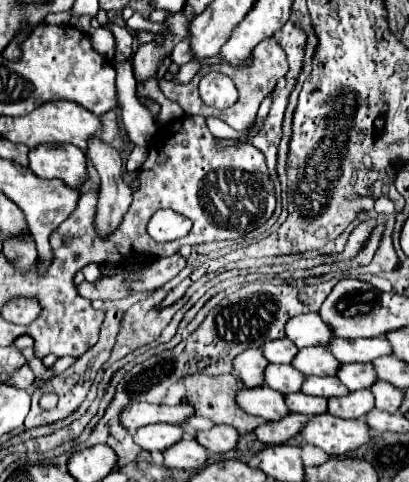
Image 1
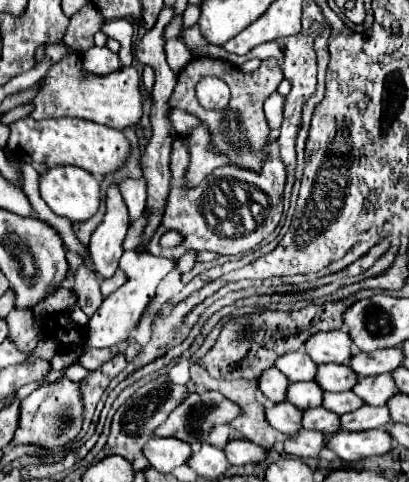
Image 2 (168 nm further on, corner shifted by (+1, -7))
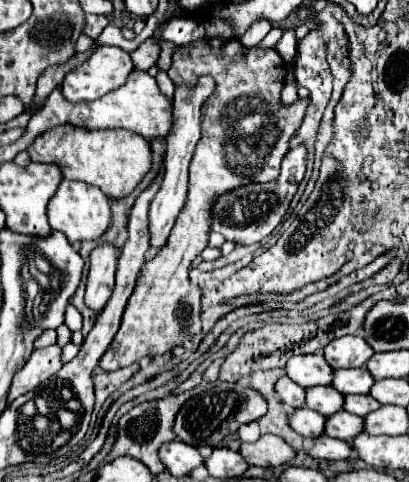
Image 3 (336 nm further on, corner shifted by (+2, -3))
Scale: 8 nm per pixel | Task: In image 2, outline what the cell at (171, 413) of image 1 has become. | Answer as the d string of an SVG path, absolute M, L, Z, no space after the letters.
M203 392L203 394L191 394L191 398L183 404L179 404L171 416L161 424L161 428L155 428L155 436L173 436L183 442L205 442L211 428L217 424L227 424L239 414L237 404L231 404L225 396L219 392Z

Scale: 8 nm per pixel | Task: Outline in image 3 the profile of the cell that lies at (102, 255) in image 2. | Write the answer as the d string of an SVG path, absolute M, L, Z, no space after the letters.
M112 244L98 246L90 254L90 272L86 280L86 306L98 314L106 306L108 298L114 290L114 272L116 272L116 252L118 248Z

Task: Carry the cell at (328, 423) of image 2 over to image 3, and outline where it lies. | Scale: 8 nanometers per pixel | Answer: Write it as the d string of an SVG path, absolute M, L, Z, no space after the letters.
M346 410L334 414L328 418L326 422L326 434L332 438L340 438L346 442L352 442L354 436L364 432L364 418L362 416L354 416Z

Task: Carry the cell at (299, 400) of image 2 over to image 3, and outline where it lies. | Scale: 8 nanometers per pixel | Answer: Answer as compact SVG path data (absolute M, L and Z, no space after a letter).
M314 386L306 390L306 406L324 416L332 416L340 412L344 404L344 396L332 386Z

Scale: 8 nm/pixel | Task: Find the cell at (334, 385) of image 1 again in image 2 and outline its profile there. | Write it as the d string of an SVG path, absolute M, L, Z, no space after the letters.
M325 392L323 394L323 408L335 412L335 414L345 414L345 412L353 412L355 408L363 406L363 400L359 396L355 396L353 392Z

